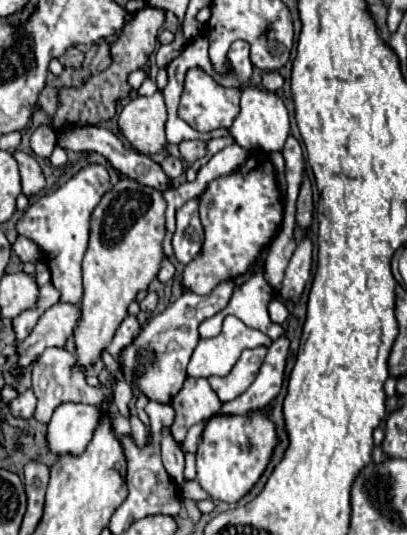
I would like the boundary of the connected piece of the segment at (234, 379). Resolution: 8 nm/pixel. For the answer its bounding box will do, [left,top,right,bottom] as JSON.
[209,346,267,402]

